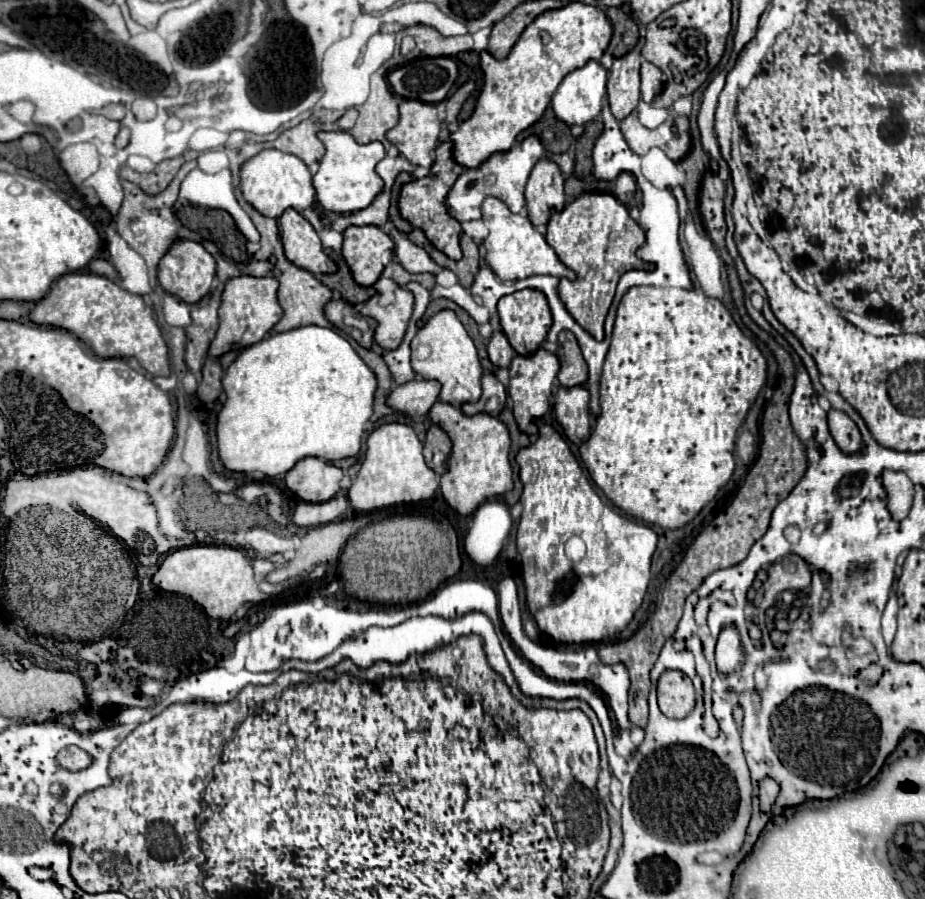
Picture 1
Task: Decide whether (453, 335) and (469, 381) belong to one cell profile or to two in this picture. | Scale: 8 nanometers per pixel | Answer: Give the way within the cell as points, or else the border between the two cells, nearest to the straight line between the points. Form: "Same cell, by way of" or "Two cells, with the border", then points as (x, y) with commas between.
Same cell, by way of (463, 382)

